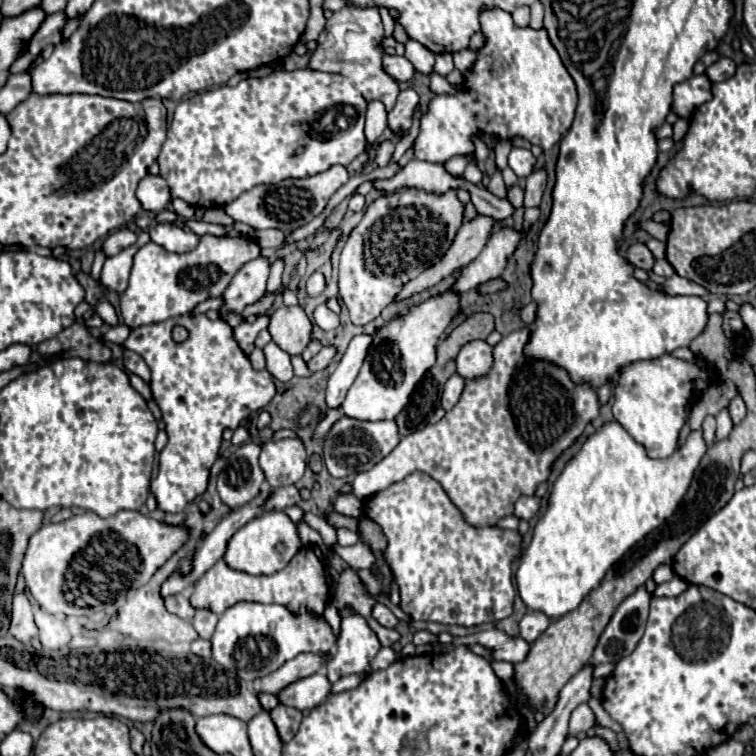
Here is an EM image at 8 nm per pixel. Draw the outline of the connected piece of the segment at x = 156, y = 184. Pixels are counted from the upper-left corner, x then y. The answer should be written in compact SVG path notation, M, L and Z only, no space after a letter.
M146 175L136 187L136 199L140 201L142 209L160 213L170 201L170 189L160 175Z

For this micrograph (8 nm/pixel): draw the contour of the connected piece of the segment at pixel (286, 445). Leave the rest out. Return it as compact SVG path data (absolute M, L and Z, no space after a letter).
M278 439L262 445L260 467L270 487L294 485L306 469L306 451L300 439Z

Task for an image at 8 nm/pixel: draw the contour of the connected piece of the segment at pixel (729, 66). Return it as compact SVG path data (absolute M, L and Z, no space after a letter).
M722 57L722 59L718 59L714 65L710 65L706 69L706 75L708 75L708 79L712 83L718 83L718 81L724 81L724 79L732 77L734 71L736 71L736 63L732 59L728 59L728 57Z

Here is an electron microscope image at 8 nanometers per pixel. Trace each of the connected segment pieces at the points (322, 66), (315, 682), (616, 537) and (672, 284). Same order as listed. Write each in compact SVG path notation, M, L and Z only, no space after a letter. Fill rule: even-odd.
M346 5L344 9L336 11L328 19L326 29L318 37L318 47L312 53L308 67L314 71L336 73L346 77L366 101L382 101L386 111L390 111L392 105L396 105L400 85L382 67L382 57L384 57L382 39L384 39L384 29L376 7ZM332 53L338 53L338 55L332 55Z
M314 673L310 677L304 677L300 681L294 681L292 685L284 687L276 697L280 705L294 707L298 711L314 709L326 701L330 693L330 681L324 673Z
M616 421L606 423L592 437L588 437L580 453L564 467L562 475L556 479L548 509L536 523L534 537L520 559L516 585L524 605L530 611L540 611L548 615L550 621L554 621L554 617L558 619L574 611L592 589L600 587L606 571L632 545L636 545L652 529L660 527L676 511L704 453L706 443L702 439L702 431L692 431L684 447L680 447L668 459L650 459L646 455L646 449L638 445Z
M672 275L670 279L666 279L664 291L670 295L698 295L698 297L704 297L708 293L702 285L696 285L694 281L688 281L680 275Z

